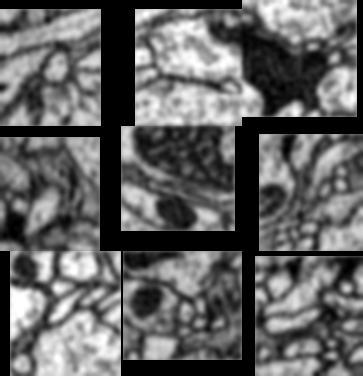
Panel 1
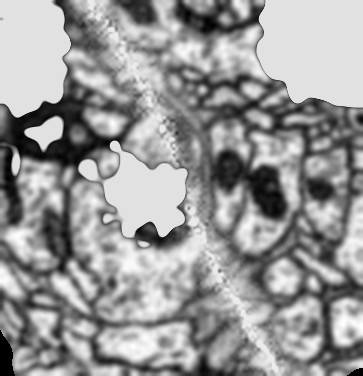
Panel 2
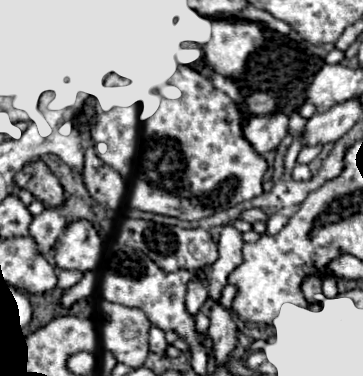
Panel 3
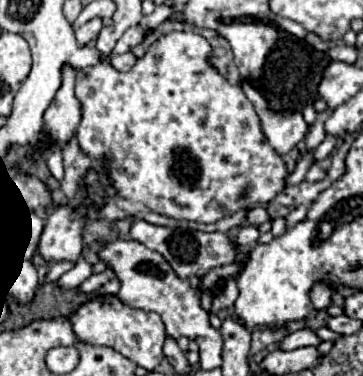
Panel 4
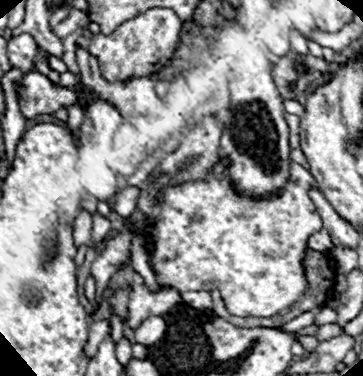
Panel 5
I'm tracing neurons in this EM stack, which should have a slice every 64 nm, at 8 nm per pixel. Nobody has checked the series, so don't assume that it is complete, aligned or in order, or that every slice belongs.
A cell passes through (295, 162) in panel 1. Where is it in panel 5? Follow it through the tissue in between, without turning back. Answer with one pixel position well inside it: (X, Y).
(143, 303)

